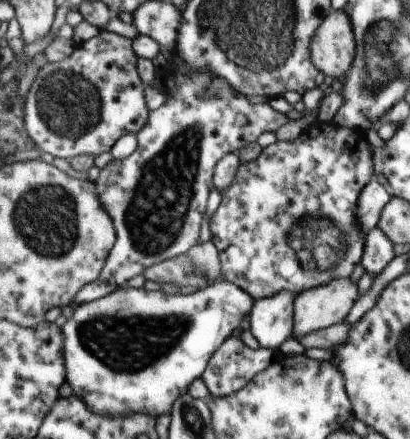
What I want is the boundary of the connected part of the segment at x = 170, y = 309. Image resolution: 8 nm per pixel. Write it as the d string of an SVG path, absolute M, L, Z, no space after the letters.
M220 279L211 286L199 290L183 291L176 295L167 295L162 291L147 291L145 288L135 289L120 288L115 289L113 293L101 297L99 300L94 300L85 304L80 304L74 307L73 315L63 327L61 333L63 334L63 357L65 358L65 365L67 369L67 383L70 385L75 397L83 399L83 403L87 405L87 409L91 409L93 413L101 413L101 415L111 415L111 417L119 417L125 413L147 413L151 417L158 418L163 414L169 414L174 406L174 402L188 392L190 386L199 378L202 377L203 371L206 371L209 359L215 354L215 351L223 345L223 341L233 335L235 329L241 327L243 319L250 316L253 308L254 300L243 292L243 289L237 287L233 283Z

